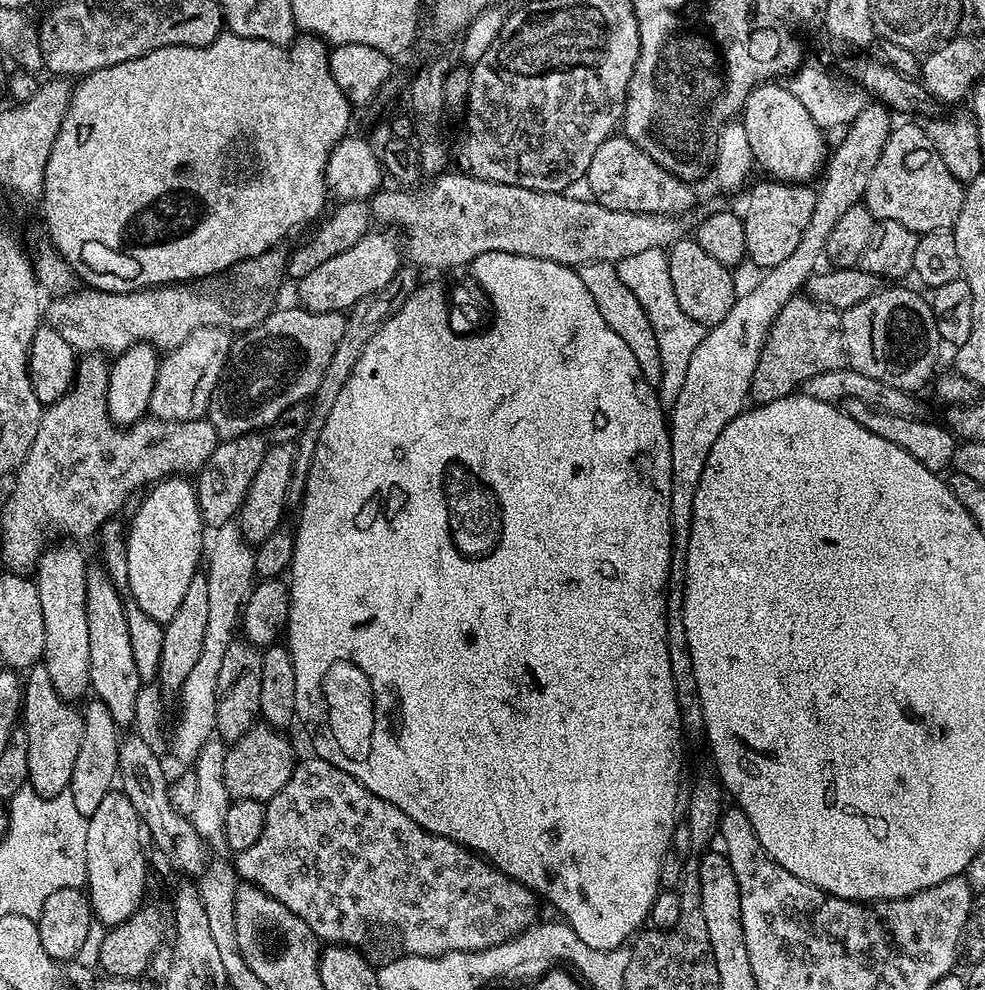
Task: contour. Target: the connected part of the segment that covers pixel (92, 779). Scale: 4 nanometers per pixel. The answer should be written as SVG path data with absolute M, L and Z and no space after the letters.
M95 698L89 700L90 702L83 707L81 713L83 718L81 746L77 753L77 761L74 762L68 791L78 814L82 814L84 819L88 819L95 810L98 810L99 803L113 789L117 781L118 750L121 742L120 733L118 734L119 725L116 725L112 719L106 704Z

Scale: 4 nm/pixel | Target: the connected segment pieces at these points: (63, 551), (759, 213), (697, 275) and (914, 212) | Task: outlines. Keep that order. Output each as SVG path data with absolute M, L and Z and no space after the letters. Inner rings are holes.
M64 542L68 544L56 544L45 547L43 554L40 556L40 563L34 569L34 583L38 592L38 599L42 602L42 615L45 623L45 650L43 654L42 663L46 674L50 674L50 682L54 682L54 690L58 690L58 694L63 696L65 700L72 702L85 691L89 691L90 685L88 682L88 675L90 674L90 633L86 627L86 578L88 577L89 565L84 564L84 556L79 552L77 545L72 542Z
M764 178L761 184L754 184L747 189L748 201L744 204L744 212L742 211L746 230L746 256L760 270L767 270L778 266L778 262L783 262L798 247L810 222L810 214L814 214L816 193L804 182L789 184L775 178Z
M682 238L667 249L671 285L674 286L675 297L682 308L682 313L695 323L703 324L705 329L712 328L726 314L730 314L730 306L736 301L738 287L732 281L733 273L722 262L710 258L702 246L694 238Z
M904 124L893 127L886 138L886 146L882 146L882 158L878 158L878 166L870 173L870 183L866 185L866 194L862 201L870 210L873 220L879 222L889 220L906 226L906 230L914 230L917 234L925 232L942 232L951 229L958 218L958 210L962 210L965 185L946 170L942 158L938 158L938 150L930 142L927 131L916 124Z

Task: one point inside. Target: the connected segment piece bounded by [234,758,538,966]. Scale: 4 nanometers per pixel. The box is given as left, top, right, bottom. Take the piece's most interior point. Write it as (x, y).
(360, 873)

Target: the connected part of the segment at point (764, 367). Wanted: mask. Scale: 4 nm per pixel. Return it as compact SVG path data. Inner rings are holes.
M807 295L792 297L770 326L758 367L754 369L751 399L756 404L774 402L783 396L791 396L816 374L826 374L826 370L845 367L844 339L840 333L841 313L816 304Z

